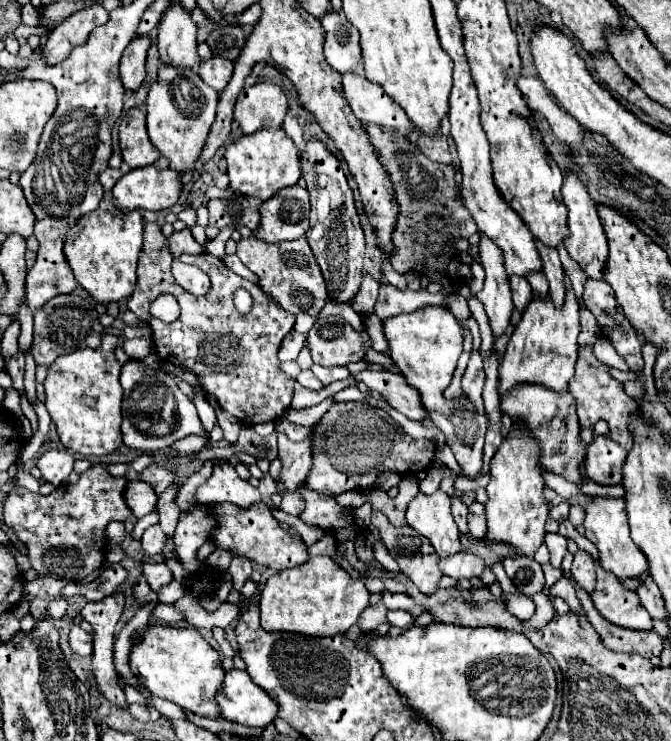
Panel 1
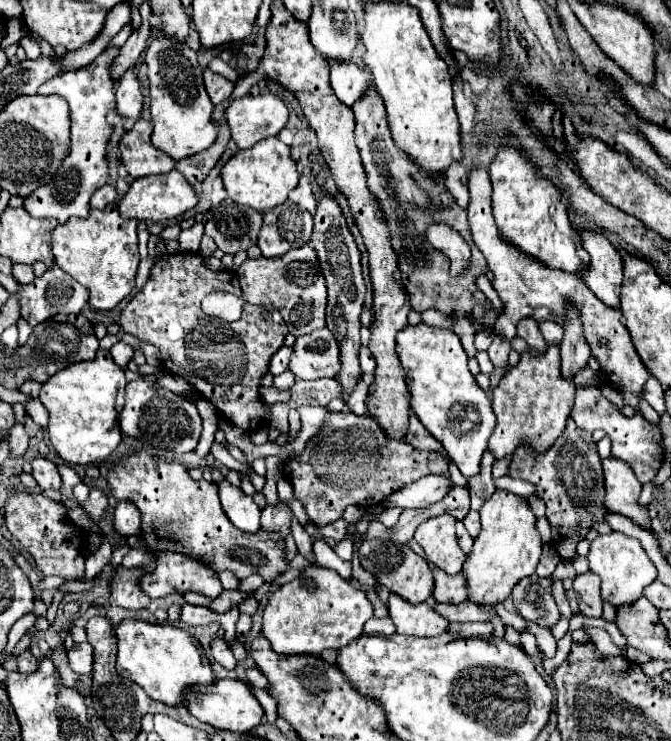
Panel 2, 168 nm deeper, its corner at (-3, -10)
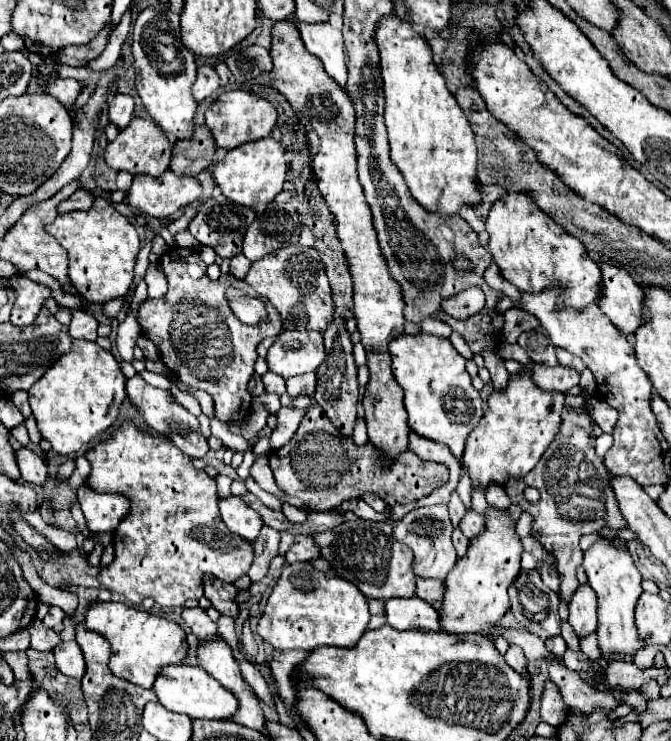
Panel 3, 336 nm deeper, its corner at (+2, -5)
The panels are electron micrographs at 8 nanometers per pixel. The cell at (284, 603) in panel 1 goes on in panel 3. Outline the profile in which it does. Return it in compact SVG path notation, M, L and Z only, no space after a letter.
M294 562L282 568L266 610L258 622L258 634L276 650L314 650L318 646L352 648L368 628L370 612L364 594L344 578L328 578L308 562Z

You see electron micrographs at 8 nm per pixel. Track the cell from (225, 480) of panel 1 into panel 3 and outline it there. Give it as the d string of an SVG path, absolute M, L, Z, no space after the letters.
M230 496L228 500L222 500L220 514L230 532L238 534L246 542L256 542L264 522L256 510L252 510L248 504L242 502L242 498Z

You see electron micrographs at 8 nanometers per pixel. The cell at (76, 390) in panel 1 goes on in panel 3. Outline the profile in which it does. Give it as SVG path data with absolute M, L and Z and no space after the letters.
M72 340L72 350L28 390L28 402L42 438L52 444L54 452L68 456L110 428L126 396L124 386L126 378L108 350L90 340Z

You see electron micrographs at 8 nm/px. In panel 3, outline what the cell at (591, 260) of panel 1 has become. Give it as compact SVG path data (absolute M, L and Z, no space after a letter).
M600 264L602 268L602 292L598 306L610 318L610 322L630 336L642 326L644 292L622 268Z

